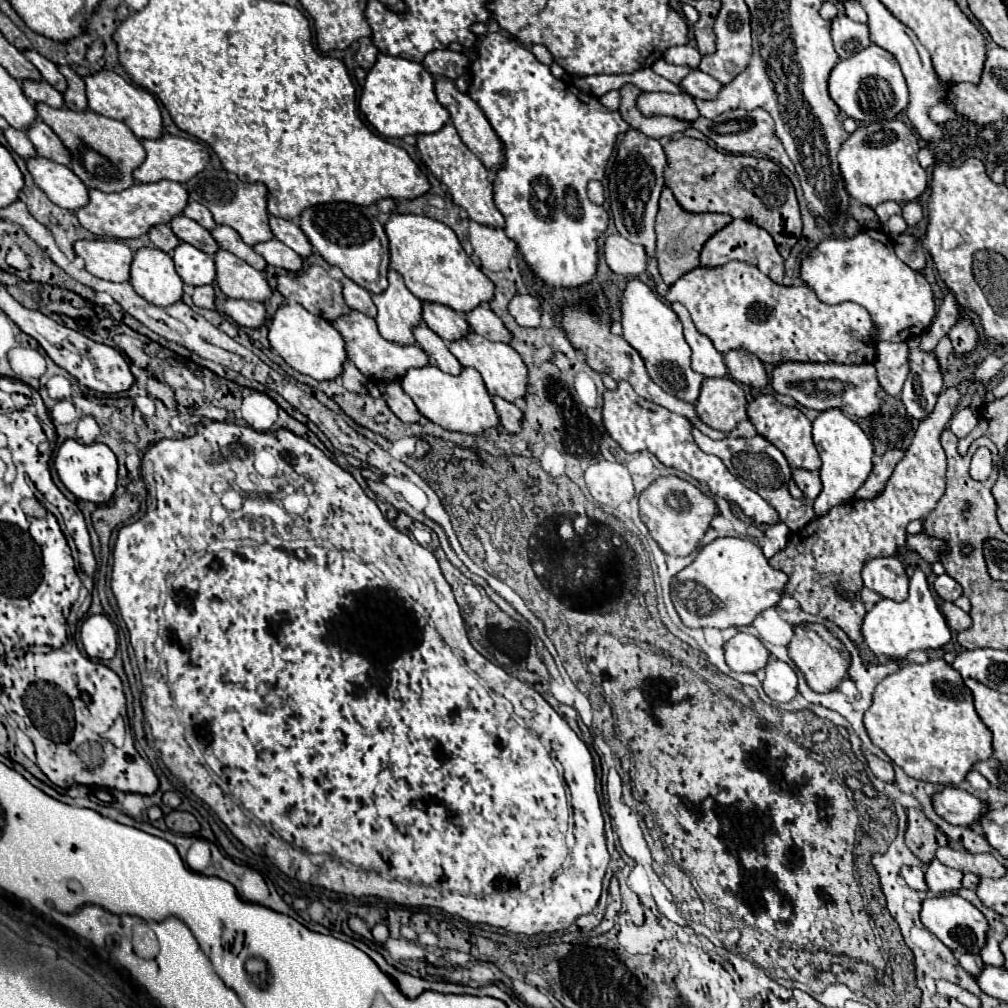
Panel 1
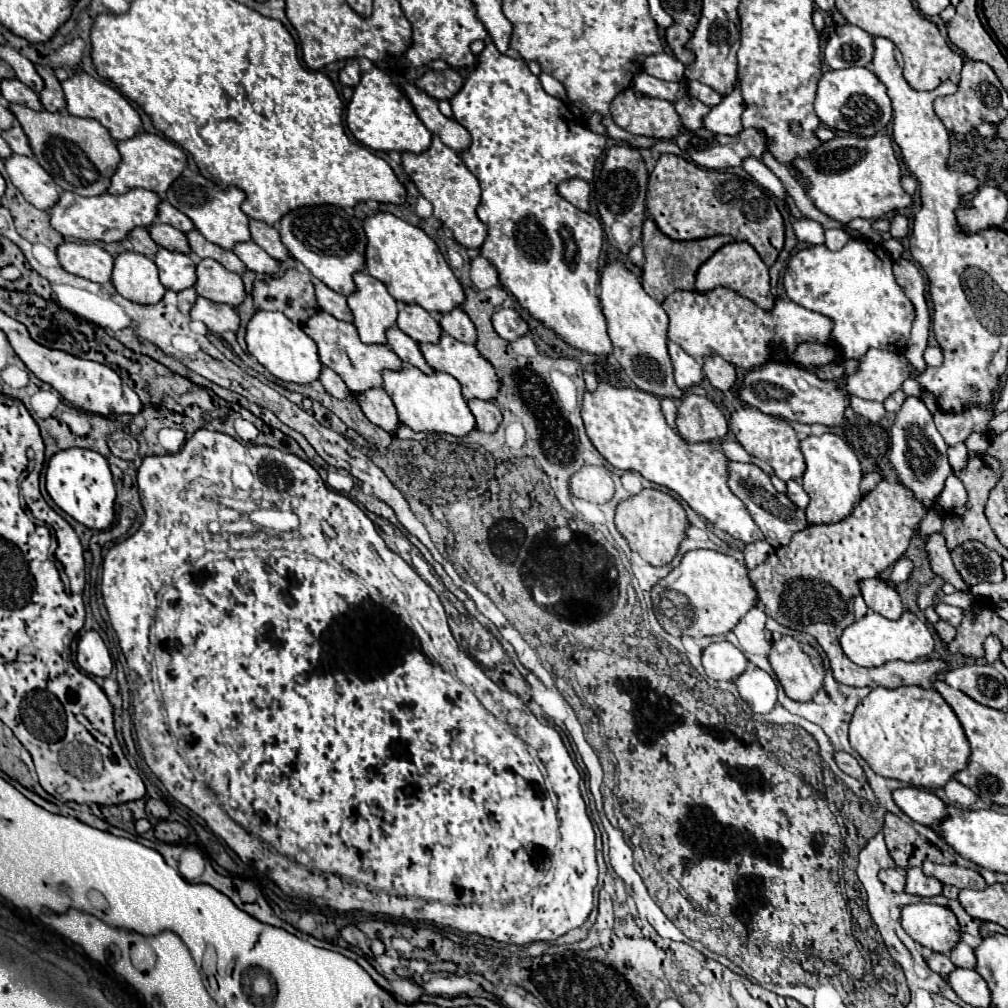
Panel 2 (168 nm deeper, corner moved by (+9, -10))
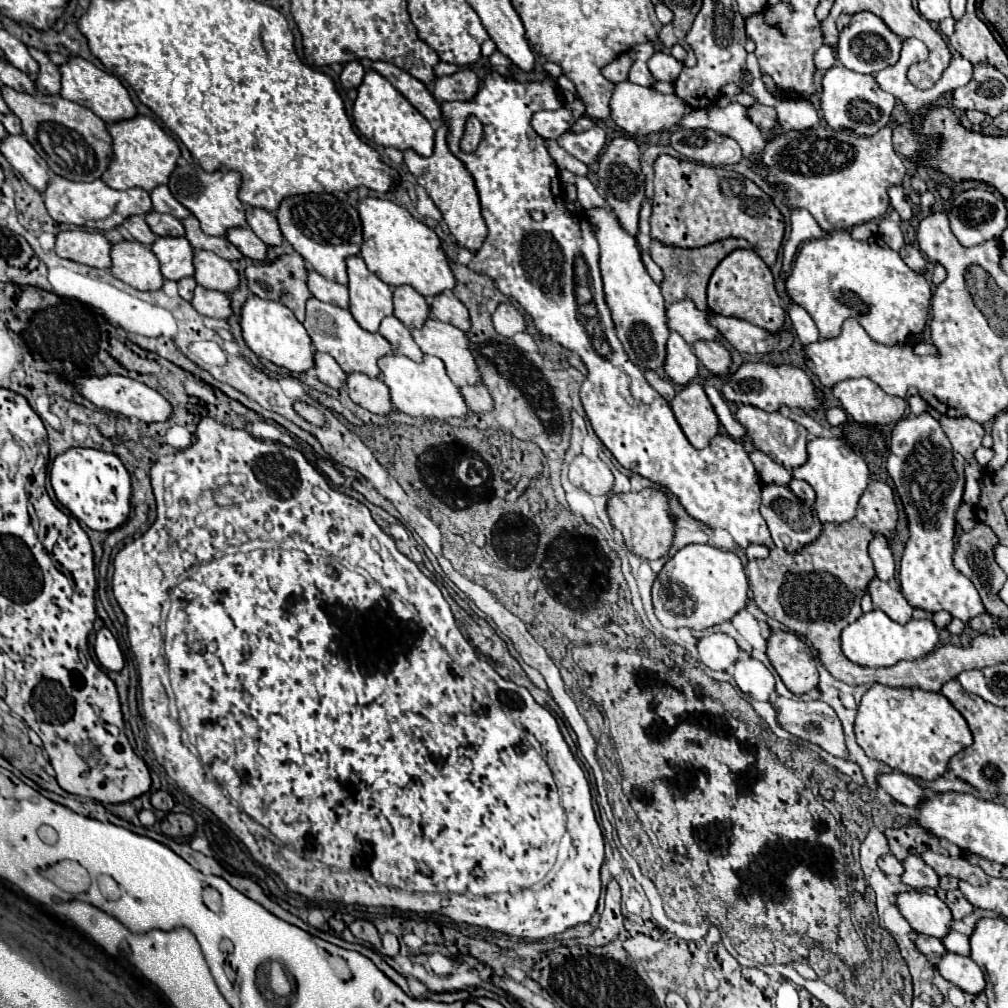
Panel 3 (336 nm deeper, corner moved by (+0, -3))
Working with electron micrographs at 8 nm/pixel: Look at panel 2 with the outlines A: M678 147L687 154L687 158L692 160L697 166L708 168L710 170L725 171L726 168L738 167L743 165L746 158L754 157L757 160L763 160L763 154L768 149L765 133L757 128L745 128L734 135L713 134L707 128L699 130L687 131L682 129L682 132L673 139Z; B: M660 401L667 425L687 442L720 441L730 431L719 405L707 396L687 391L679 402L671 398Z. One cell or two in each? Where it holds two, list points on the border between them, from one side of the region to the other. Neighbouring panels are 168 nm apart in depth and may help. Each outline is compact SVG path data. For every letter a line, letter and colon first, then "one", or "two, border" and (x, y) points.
A: one
B: two, border (678, 402), (676, 414), (676, 428), (678, 432)

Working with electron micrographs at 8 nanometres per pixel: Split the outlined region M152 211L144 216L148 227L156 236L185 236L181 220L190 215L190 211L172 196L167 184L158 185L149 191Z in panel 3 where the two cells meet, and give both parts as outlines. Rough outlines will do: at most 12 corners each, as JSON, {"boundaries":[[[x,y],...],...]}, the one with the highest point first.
{"boundaries":[[[167,184],[149,191],[152,209],[178,220],[190,211],[172,196]],[[152,210],[144,219],[156,236],[185,236],[181,220]]]}

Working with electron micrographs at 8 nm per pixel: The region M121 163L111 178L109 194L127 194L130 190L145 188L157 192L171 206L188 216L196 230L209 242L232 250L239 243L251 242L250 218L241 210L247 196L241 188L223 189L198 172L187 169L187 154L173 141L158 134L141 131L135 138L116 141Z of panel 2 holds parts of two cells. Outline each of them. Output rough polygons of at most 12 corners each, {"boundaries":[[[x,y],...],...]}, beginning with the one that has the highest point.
{"boundaries":[[[141,131],[116,141],[109,194],[166,195],[187,169],[173,141]],[[185,169],[163,199],[225,250],[252,241],[241,188]]]}

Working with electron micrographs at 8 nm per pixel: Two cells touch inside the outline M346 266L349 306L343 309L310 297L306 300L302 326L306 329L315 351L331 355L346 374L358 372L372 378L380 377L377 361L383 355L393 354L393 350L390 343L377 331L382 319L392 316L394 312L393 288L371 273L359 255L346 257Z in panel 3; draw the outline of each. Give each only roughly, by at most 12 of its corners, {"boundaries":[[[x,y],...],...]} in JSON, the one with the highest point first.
{"boundaries":[[[346,257],[349,309],[366,331],[392,316],[392,290]],[[306,300],[302,326],[315,351],[346,374],[380,377],[393,354],[349,309]]]}

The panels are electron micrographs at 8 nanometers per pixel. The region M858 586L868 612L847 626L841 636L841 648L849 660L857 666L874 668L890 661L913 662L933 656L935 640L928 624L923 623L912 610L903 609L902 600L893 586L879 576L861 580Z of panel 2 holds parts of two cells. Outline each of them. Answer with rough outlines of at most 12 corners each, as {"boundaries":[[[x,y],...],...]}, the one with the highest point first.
{"boundaries":[[[874,576],[858,586],[868,609],[889,620],[904,612],[895,588]],[[868,609],[840,644],[864,668],[933,656],[912,610],[889,620]]]}

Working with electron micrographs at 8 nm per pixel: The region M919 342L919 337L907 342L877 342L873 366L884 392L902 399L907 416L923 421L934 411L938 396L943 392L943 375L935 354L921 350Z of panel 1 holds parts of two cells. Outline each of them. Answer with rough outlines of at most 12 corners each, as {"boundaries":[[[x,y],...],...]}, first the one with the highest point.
{"boundaries":[[[907,341],[910,372],[899,398],[923,421],[943,392],[935,354]],[[877,342],[873,366],[900,397],[910,372],[907,342]]]}

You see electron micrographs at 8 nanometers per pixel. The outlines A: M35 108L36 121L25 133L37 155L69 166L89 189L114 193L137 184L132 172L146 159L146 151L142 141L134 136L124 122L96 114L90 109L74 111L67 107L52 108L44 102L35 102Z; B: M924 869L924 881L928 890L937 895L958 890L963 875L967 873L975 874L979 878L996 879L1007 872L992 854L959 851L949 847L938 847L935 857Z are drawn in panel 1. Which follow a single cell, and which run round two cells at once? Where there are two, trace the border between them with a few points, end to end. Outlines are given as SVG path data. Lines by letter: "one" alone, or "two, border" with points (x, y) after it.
A: two, border (37, 117), (57, 135), (61, 143), (68, 150), (70, 155), (69, 165)
B: two, border (934, 857), (949, 866), (963, 874)

